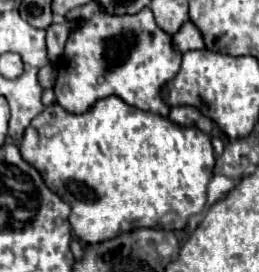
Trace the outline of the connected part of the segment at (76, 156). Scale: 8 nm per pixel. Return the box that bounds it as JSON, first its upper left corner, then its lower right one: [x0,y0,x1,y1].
[20,97,214,243]

